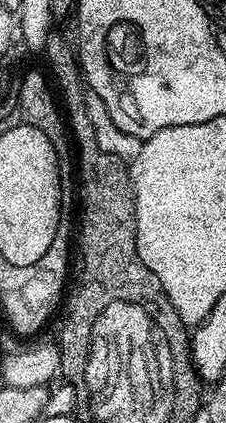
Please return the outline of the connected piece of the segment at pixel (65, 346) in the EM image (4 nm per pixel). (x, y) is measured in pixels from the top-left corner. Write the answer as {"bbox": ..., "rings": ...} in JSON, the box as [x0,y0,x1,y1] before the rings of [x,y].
{"bbox":[42,33,190,380],"rings":[[[53,33],[49,35],[42,52],[43,58],[48,58],[47,70],[66,108],[66,123],[74,140],[75,154],[78,156],[78,195],[84,198],[80,203],[80,223],[78,219],[80,272],[77,275],[75,272],[67,288],[66,298],[62,303],[64,320],[60,323],[60,339],[58,338],[60,375],[65,380],[76,379],[76,371],[80,371],[80,363],[84,363],[88,323],[92,323],[92,315],[96,315],[96,311],[100,311],[100,307],[104,307],[108,299],[134,301],[147,307],[152,320],[164,327],[166,335],[172,341],[172,347],[176,343],[178,353],[182,353],[182,349],[190,349],[190,333],[182,333],[186,324],[180,320],[174,305],[170,305],[166,293],[160,288],[160,282],[156,280],[156,275],[150,273],[142,257],[138,257],[136,201],[132,193],[130,167],[125,160],[102,150],[94,137],[94,125],[90,125],[90,113],[86,113],[84,104],[86,87],[82,82],[80,61],[73,44],[69,43],[59,33]]]}

